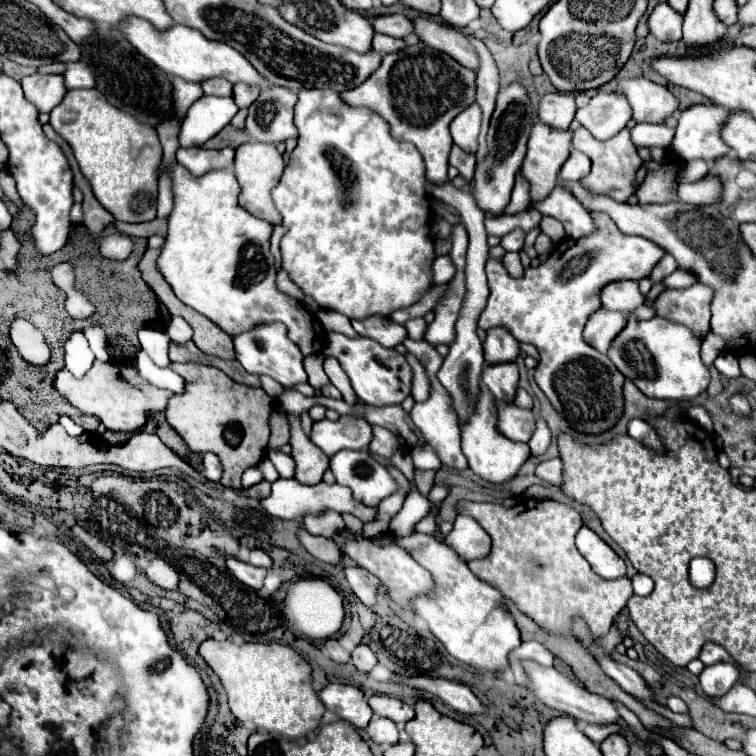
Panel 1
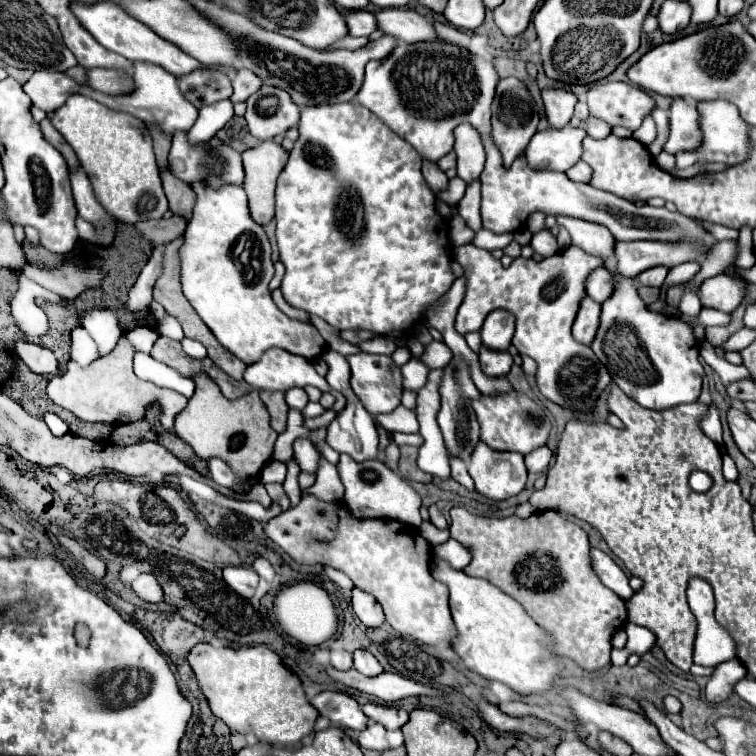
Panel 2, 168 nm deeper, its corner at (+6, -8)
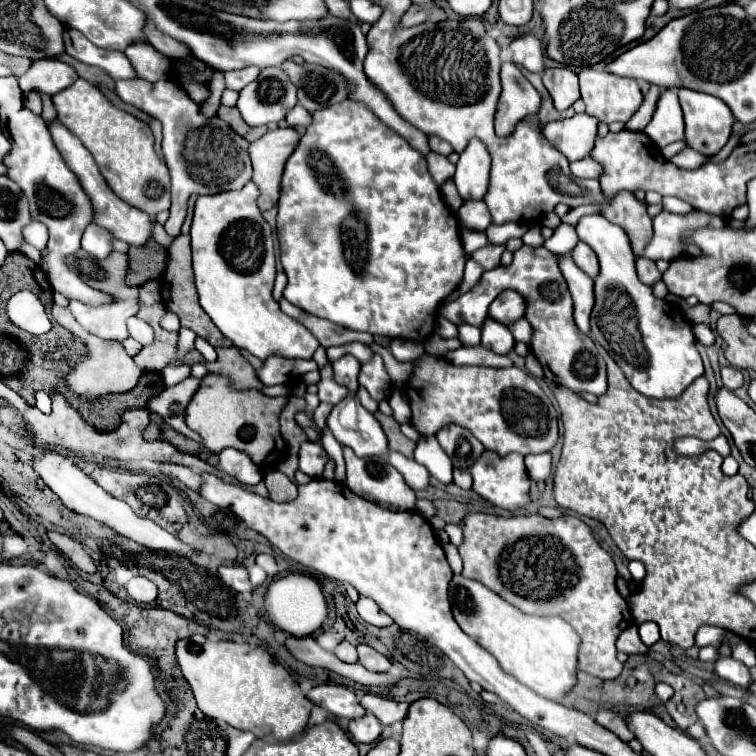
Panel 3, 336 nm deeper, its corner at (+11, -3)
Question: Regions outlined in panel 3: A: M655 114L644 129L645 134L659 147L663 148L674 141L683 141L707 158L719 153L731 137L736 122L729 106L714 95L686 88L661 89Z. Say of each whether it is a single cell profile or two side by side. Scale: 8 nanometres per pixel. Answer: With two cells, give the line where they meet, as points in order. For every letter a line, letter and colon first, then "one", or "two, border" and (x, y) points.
A: two, border (677, 89), (675, 91), (683, 115), (684, 139)

